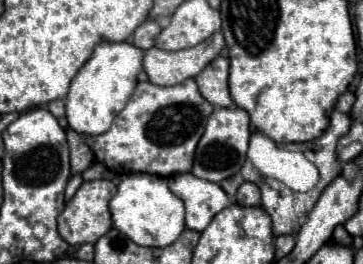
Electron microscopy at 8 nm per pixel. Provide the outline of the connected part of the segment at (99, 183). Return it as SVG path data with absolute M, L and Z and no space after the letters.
M91 180L83 182L77 194L67 202L65 210L59 214L59 234L71 246L81 246L85 242L97 242L103 234L107 234L113 226L109 200L115 196L117 186L111 180Z

